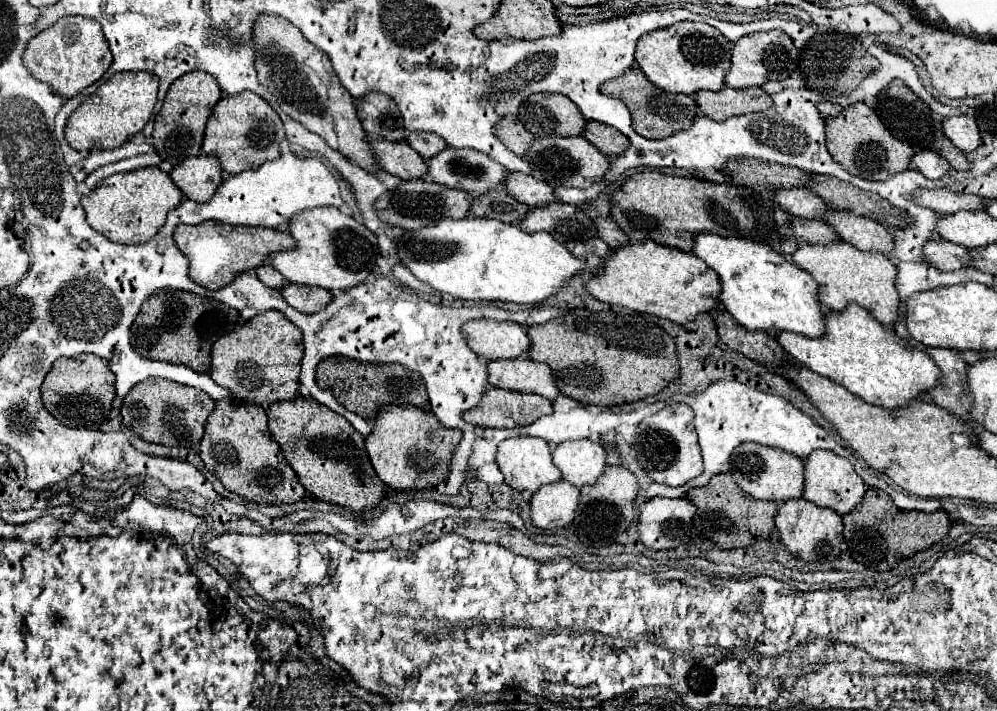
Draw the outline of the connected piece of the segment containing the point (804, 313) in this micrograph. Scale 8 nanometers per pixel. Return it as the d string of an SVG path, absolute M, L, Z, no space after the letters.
M703 232L695 240L693 254L719 274L721 302L729 314L747 330L761 330L767 334L795 332L809 338L819 338L825 332L825 312L817 300L817 284L813 276L765 244L751 244L751 240L721 238Z

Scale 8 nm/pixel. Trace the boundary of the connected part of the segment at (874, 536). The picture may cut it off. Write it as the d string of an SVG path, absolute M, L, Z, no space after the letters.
M867 490L861 504L843 516L843 524L843 536L853 560L863 564L865 568L879 572L887 572L901 560L907 560L917 552L923 552L941 542L951 528L951 520L945 510L937 510L931 514L917 510L899 510L895 508L889 494L885 494L883 490Z

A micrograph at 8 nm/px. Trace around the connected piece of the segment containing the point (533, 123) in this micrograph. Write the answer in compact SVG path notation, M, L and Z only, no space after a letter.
M533 94L519 110L519 122L537 138L583 136L587 120L563 94Z

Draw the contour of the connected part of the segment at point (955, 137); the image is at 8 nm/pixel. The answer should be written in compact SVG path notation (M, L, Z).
M951 116L943 122L943 132L947 138L963 152L973 152L981 146L981 134L977 122L969 116Z

